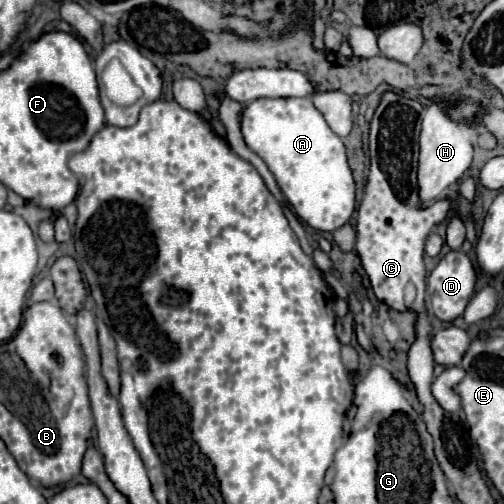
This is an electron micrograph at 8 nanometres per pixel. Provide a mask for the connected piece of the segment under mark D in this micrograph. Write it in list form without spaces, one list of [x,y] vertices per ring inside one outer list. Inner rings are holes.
[[[450,250],[428,276],[430,312],[440,320],[462,316],[476,286],[476,270],[462,250]]]

